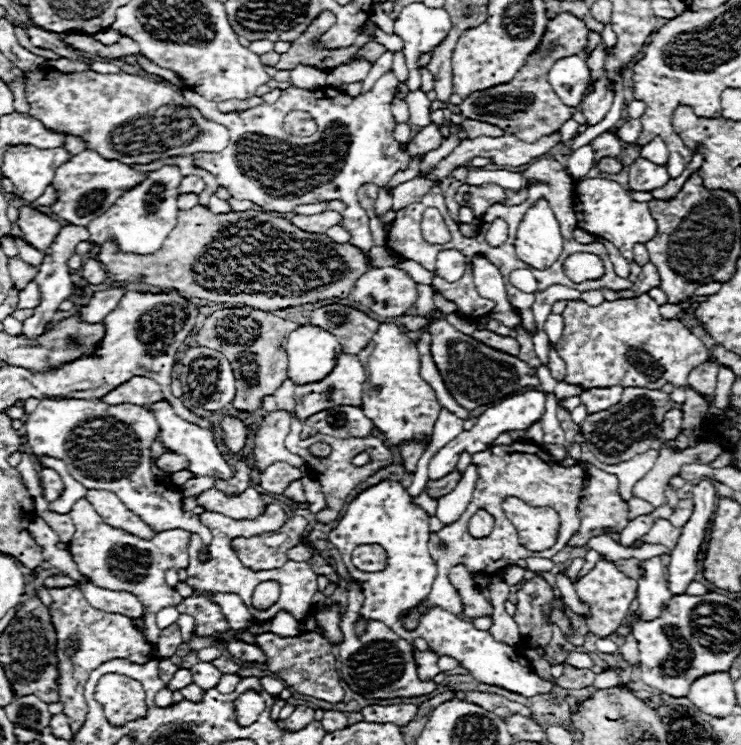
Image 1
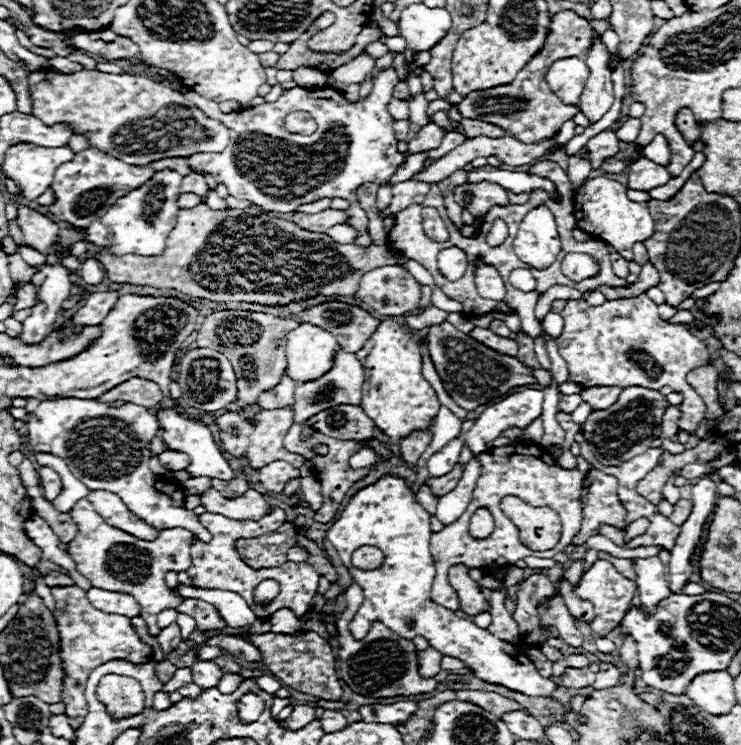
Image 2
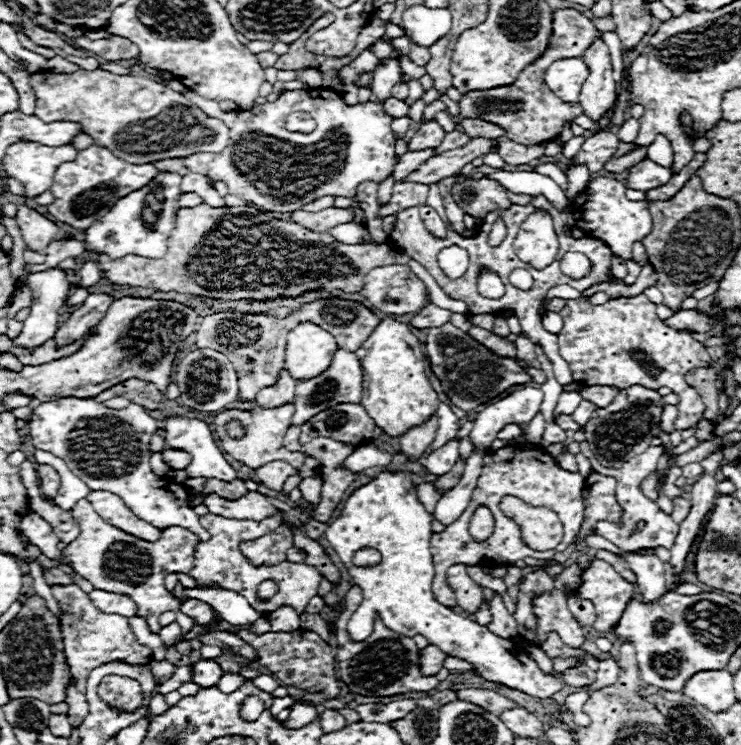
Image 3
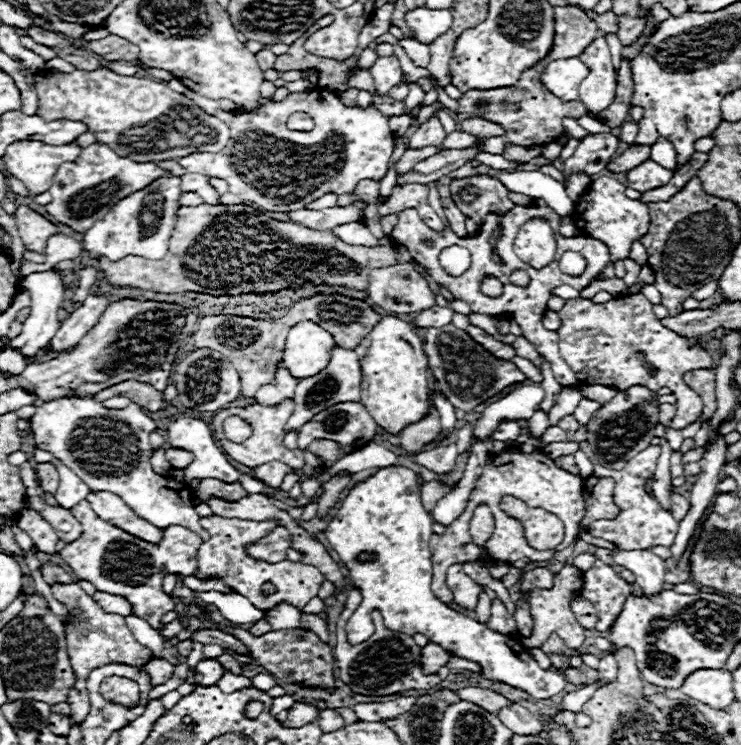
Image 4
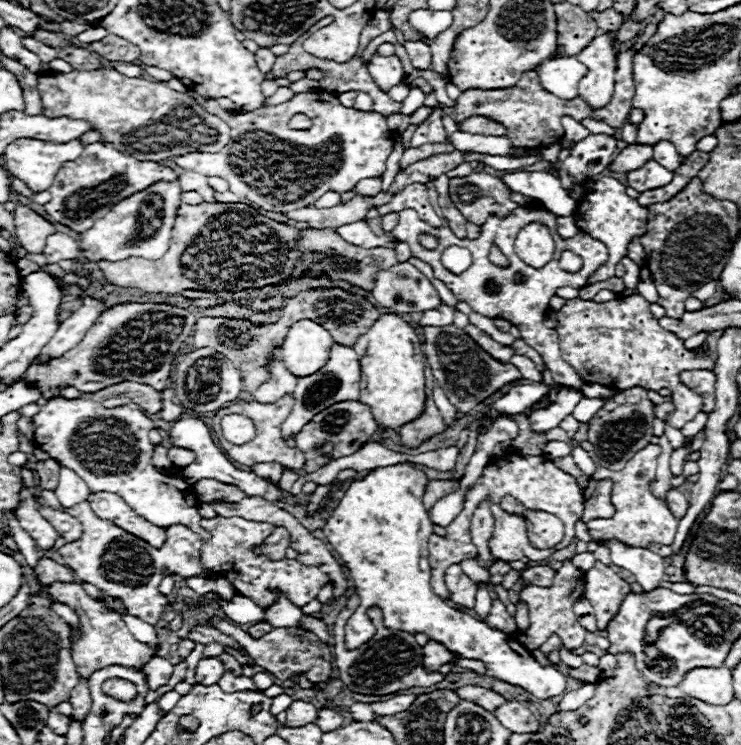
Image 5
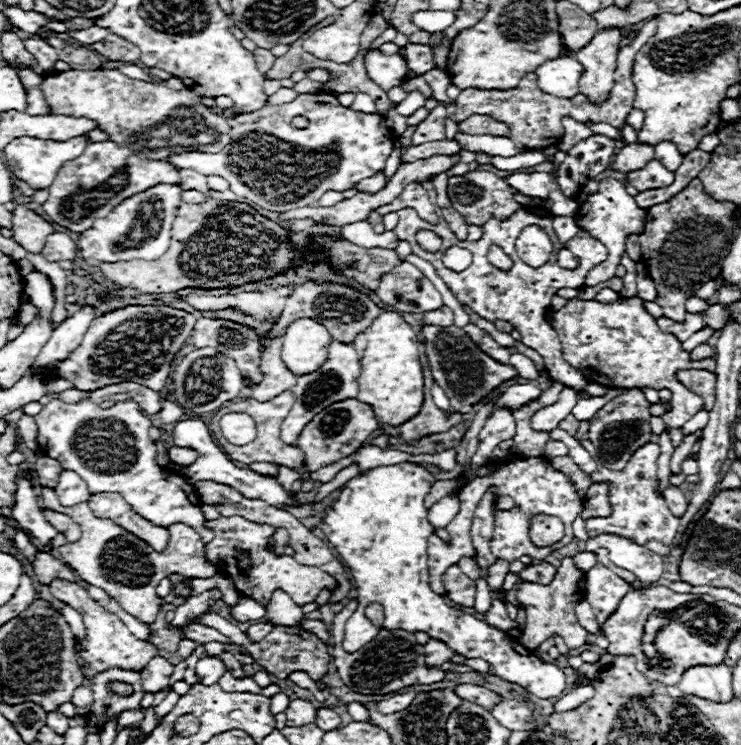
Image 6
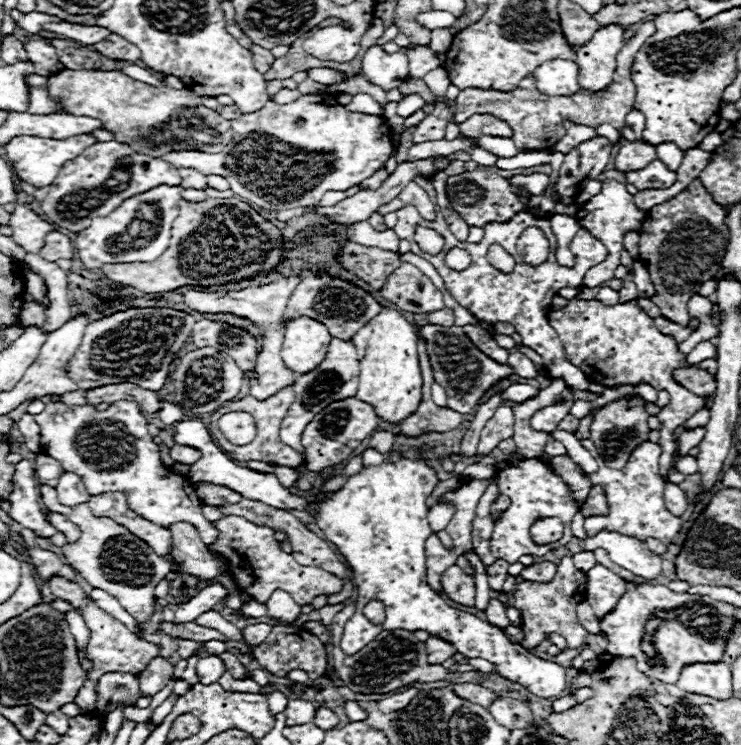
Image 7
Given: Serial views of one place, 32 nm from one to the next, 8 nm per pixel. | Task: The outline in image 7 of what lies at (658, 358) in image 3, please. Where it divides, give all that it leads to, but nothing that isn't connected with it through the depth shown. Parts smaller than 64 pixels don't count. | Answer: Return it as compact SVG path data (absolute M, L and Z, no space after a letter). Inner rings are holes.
M574 298L564 308L550 312L550 324L558 332L566 352L566 358L572 364L576 364L588 376L590 382L596 382L602 386L626 386L626 384L636 386L640 382L646 382L656 390L670 392L670 404L658 414L658 420L664 426L660 432L662 449L660 476L664 476L664 480L666 480L668 470L671 468L672 454L676 448L672 442L672 432L680 424L684 424L692 414L696 414L700 408L704 408L704 400L706 400L706 408L712 406L714 390L716 390L716 380L712 374L716 372L718 362L714 358L708 358L708 360L702 360L700 364L694 364L696 368L688 368L686 354L682 354L678 350L678 342L672 336L662 334L654 326L652 318L638 306L638 300L606 306L598 300Z

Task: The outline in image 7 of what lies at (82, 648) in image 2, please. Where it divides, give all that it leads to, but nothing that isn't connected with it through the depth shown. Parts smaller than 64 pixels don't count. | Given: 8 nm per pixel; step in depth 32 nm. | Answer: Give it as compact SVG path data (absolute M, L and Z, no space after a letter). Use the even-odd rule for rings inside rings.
M54 576L50 582L50 590L56 598L60 600L66 600L70 602L74 608L78 608L84 616L84 622L90 630L90 638L88 638L88 644L86 644L86 658L92 660L92 670L86 672L88 680L84 682L84 688L80 688L80 692L76 694L76 700L74 704L80 706L80 712L82 714L88 714L92 712L94 708L94 702L96 702L96 680L106 674L106 672L132 672L132 674L140 674L152 658L160 656L160 648L146 642L146 640L140 640L136 638L120 620L116 620L114 616L110 616L108 612L104 612L102 608L98 608L98 604L94 600L90 600L86 596L86 592L76 584L76 582L70 582L66 578L60 578L60 576Z

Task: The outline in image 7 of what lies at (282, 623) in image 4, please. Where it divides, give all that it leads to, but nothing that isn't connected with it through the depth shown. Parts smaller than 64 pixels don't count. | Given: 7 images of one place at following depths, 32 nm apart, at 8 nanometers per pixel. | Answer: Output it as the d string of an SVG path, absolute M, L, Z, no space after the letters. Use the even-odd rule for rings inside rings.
M276 590L272 594L272 598L266 602L266 606L268 606L268 616L278 622L290 624L302 614L300 606L292 598L286 598L286 592L282 592L282 590Z

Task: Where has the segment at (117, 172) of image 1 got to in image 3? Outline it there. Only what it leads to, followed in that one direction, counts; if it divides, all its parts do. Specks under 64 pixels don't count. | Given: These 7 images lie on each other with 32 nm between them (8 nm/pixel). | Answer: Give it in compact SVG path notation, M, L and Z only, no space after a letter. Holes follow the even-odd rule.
M88 146L86 150L78 152L76 160L60 164L60 168L54 174L52 182L52 194L54 202L48 206L48 212L60 220L70 224L72 228L84 232L94 220L104 216L116 200L126 196L128 192L134 192L136 188L142 188L148 184L158 170L152 164L128 164L120 158L116 158L112 152L100 146Z

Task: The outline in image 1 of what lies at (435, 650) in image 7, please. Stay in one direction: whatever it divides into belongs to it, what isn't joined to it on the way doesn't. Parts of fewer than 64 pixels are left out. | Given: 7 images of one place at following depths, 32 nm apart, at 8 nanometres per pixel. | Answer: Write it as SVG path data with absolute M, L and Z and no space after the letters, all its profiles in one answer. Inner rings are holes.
M416 650L416 666L420 672L420 680L432 680L436 674L440 674L438 654L434 654L430 650L426 650L426 652Z

